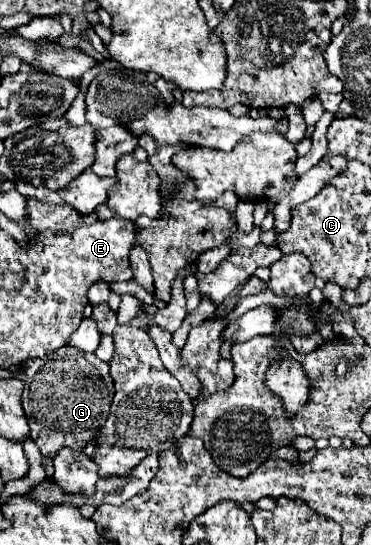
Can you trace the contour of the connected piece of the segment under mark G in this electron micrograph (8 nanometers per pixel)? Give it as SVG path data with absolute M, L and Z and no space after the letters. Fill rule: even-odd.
M64 345L48 353L48 357L36 357L22 365L20 373L24 375L24 393L22 407L30 425L30 439L38 445L44 459L54 459L62 447L82 451L100 431L106 421L114 397L114 381L110 377L110 365L100 361L96 353L86 353L78 347Z

